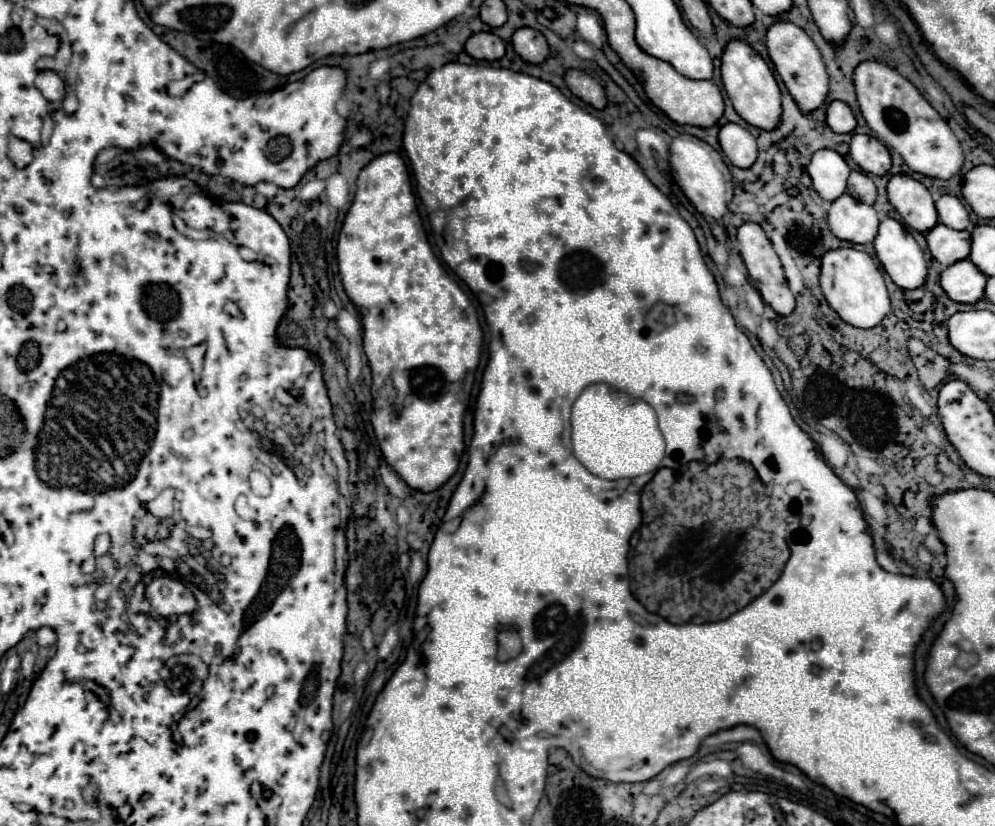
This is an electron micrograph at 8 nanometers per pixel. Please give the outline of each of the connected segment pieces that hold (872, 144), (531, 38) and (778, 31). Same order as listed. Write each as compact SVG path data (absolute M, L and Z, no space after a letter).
M853 134L851 140L851 158L857 162L857 166L867 174L883 176L891 168L891 154L887 146L865 134Z
M519 28L513 34L513 48L525 62L531 64L541 64L549 56L549 46L545 36L533 28Z
M777 22L767 30L767 50L799 110L803 114L809 114L821 108L829 92L829 76L821 60L821 54L817 46L811 42L811 38L807 38L807 34L803 34L803 30L799 30L799 26L791 22Z

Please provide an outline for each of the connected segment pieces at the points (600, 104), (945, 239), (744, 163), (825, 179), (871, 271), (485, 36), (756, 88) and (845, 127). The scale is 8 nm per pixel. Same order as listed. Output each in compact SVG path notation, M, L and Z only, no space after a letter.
M567 70L565 72L565 82L569 86L569 90L581 98L583 102L591 104L597 110L603 110L607 104L605 98L605 90L601 88L601 84L597 80L593 80L589 74L585 74L583 70Z
M937 224L925 236L927 236L931 256L945 266L965 260L971 252L971 234L967 230L959 232L959 230L951 230L949 226Z
M725 124L719 132L719 144L729 162L737 168L751 168L757 160L755 138L739 124Z
M817 150L811 158L811 166L807 168L813 188L819 192L819 196L827 202L837 200L847 186L847 178L851 174L851 168L847 162L835 152L835 150Z
M837 248L829 250L821 258L821 290L829 306L851 326L873 328L889 312L889 292L883 280L883 272L877 262L861 250Z
M477 32L465 42L465 52L477 60L487 60L495 62L503 58L505 54L505 44L499 36L493 32Z
M731 40L721 58L721 78L737 114L755 128L775 130L781 120L781 90L767 62L745 42Z
M831 102L827 108L827 124L835 132L853 132L857 120L845 102Z

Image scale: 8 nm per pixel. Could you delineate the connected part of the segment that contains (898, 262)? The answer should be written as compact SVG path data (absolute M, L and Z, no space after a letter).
M885 218L879 224L879 234L873 244L879 262L899 288L915 290L923 286L927 276L923 250L897 220Z

